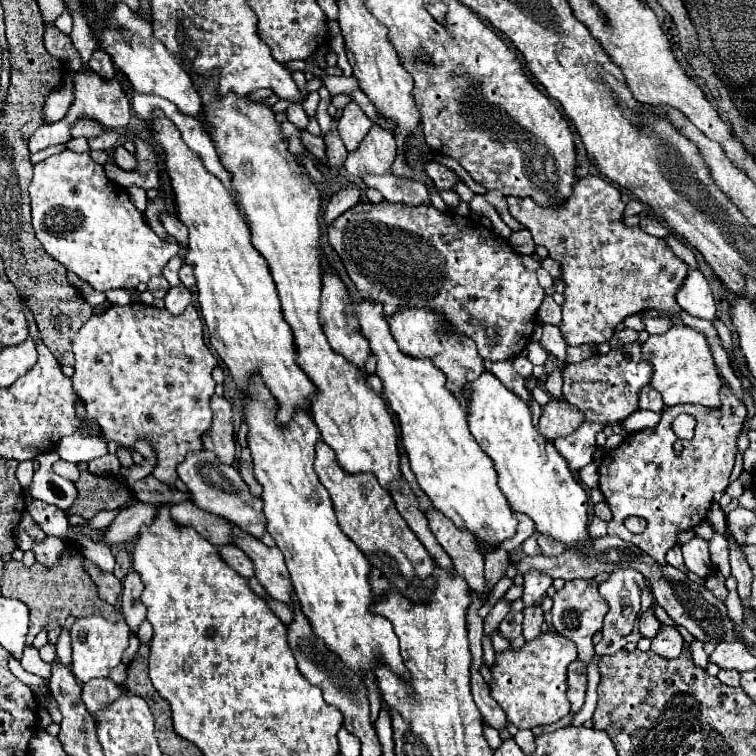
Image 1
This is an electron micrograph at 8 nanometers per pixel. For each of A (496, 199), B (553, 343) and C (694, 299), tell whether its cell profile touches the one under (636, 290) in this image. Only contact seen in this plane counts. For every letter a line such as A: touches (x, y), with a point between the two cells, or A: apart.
A: touches (506, 206)
B: touches (562, 335)
C: touches (679, 290)

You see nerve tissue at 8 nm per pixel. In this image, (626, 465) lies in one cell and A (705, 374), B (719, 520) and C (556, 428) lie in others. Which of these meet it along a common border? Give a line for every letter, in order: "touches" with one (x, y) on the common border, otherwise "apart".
A: touches (700, 404)
B: touches (708, 510)
C: apart

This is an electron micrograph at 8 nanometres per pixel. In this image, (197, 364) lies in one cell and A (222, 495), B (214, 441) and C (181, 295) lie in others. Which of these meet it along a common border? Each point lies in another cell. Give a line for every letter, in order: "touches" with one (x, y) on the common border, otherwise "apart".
A: touches (183, 459)
B: touches (211, 423)
C: touches (178, 314)

